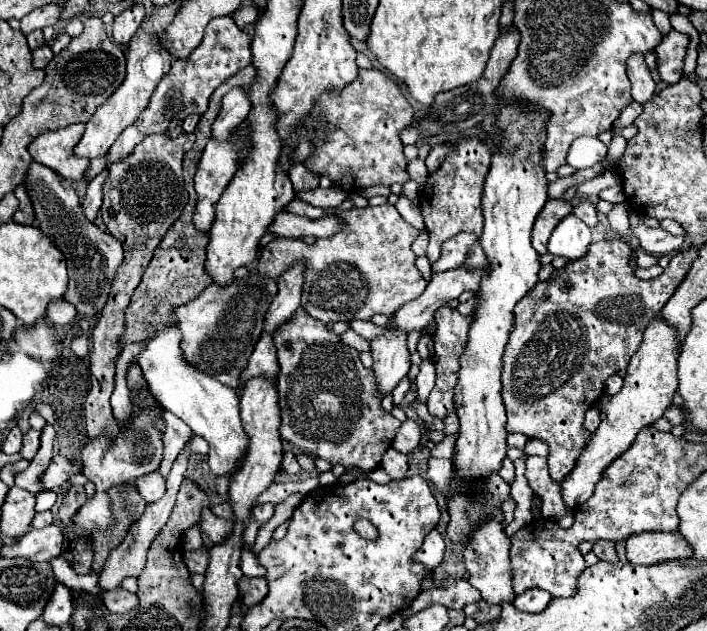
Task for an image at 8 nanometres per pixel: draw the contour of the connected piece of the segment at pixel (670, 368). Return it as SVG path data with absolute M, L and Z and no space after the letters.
M655 317L649 321L643 343L639 351L631 357L623 389L617 395L603 395L601 399L601 425L591 435L587 447L577 457L573 471L561 481L561 497L569 509L583 505L595 491L597 481L603 477L603 471L621 455L633 441L637 433L657 421L663 411L671 405L673 393L677 389L677 357L679 357L679 337L677 329L663 321L663 317Z

